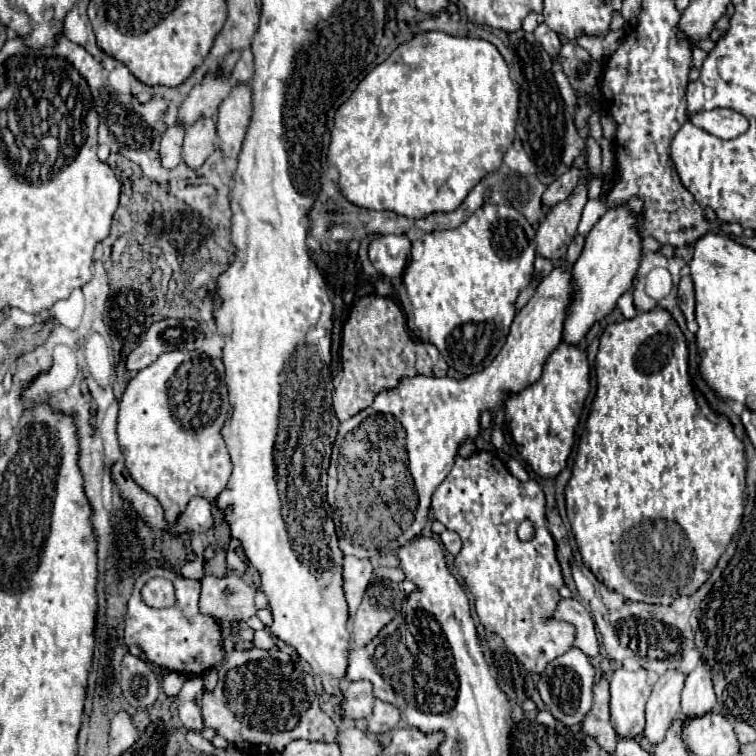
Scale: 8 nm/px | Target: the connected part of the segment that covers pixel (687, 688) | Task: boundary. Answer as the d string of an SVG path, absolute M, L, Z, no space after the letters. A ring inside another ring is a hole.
M700 659L698 667L686 677L682 689L682 713L684 715L704 715L716 703L716 695L712 689L712 669L706 659Z

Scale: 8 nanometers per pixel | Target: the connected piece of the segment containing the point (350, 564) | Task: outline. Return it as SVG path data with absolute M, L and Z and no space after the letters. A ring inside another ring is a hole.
M344 557L344 595L348 603L348 613L354 615L362 595L372 579L372 565L368 559L356 559L356 557Z

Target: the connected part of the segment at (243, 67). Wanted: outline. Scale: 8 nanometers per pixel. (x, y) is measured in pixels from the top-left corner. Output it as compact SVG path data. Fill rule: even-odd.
M244 49L240 61L236 63L236 67L232 71L232 77L236 81L244 83L244 81L250 81L252 75L254 75L254 57L252 57L252 51L250 49Z

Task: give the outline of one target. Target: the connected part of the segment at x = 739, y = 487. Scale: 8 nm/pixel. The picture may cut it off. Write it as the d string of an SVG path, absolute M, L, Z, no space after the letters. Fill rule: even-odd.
M664 309L612 323L600 337L596 355L598 389L568 481L568 519L584 565L602 585L618 591L628 601L670 605L676 597L696 593L742 523L744 445L734 435L730 421L718 417L688 381L686 361L684 335Z

